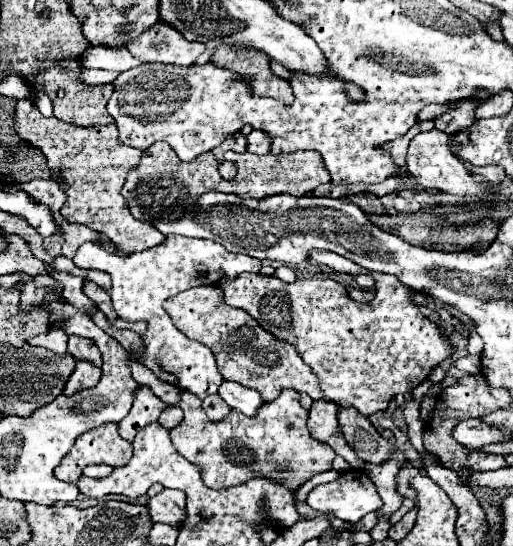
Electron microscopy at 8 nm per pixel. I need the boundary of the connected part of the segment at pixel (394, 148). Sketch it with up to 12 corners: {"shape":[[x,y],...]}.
{"shape":[[420,119],[400,139],[380,145],[390,153],[400,173],[406,171],[406,149],[410,139],[420,131]]}

